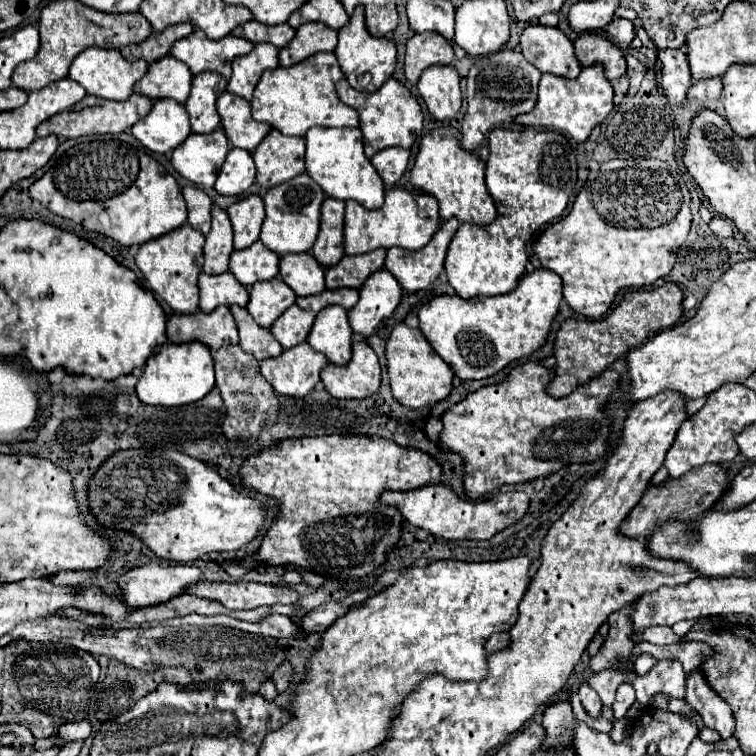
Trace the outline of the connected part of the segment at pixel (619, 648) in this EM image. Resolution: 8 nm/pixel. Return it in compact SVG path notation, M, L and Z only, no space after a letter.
M634 604L614 612L608 618L610 632L608 632L604 644L600 646L598 654L590 658L592 672L604 670L604 668L618 668L622 672L634 672L634 658L632 658L634 642L630 642L630 634L634 632L632 624L630 624L632 606Z

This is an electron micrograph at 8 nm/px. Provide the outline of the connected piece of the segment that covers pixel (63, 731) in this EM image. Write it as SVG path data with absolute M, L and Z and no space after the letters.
M76 720L76 722L66 722L62 724L62 728L58 728L58 742L54 744L54 748L64 748L70 742L76 740L86 740L92 732L92 724L88 720Z

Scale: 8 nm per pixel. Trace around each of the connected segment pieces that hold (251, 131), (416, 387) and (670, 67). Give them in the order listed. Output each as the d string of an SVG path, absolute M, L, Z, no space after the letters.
M224 92L216 100L216 108L222 118L222 130L236 148L252 152L270 132L270 124L256 122L250 114L250 102L242 100L240 96Z
M404 322L396 324L386 342L386 358L388 358L386 370L388 370L392 394L400 404L404 404L408 408L434 406L436 402L444 400L450 394L454 372L430 348L428 340L422 336L422 332L418 328L410 328Z
M656 48L656 50L658 50L658 60L662 64L660 84L662 84L664 96L672 106L684 108L688 88L692 86L686 54L682 50L666 50L666 48Z

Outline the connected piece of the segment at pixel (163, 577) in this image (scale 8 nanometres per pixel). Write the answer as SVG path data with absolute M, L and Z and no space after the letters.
M144 564L116 578L126 606L142 608L162 604L182 594L188 584L198 582L202 572L196 566L158 566Z

